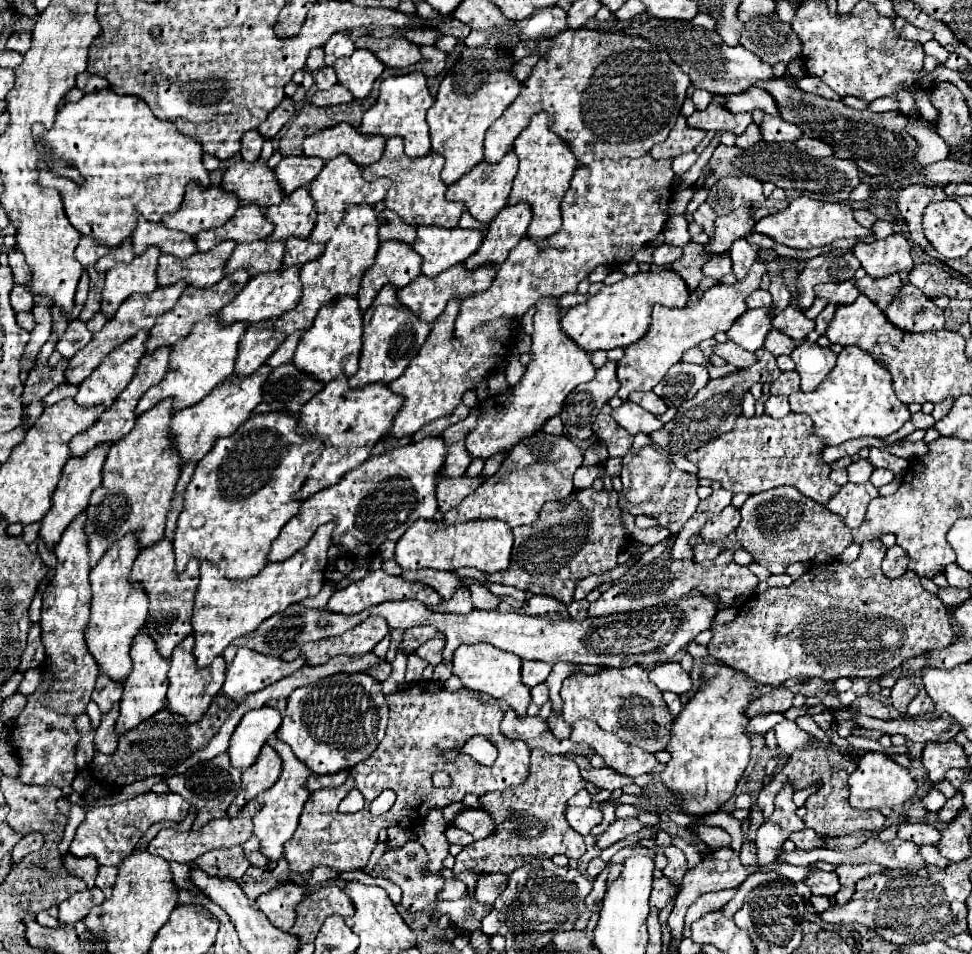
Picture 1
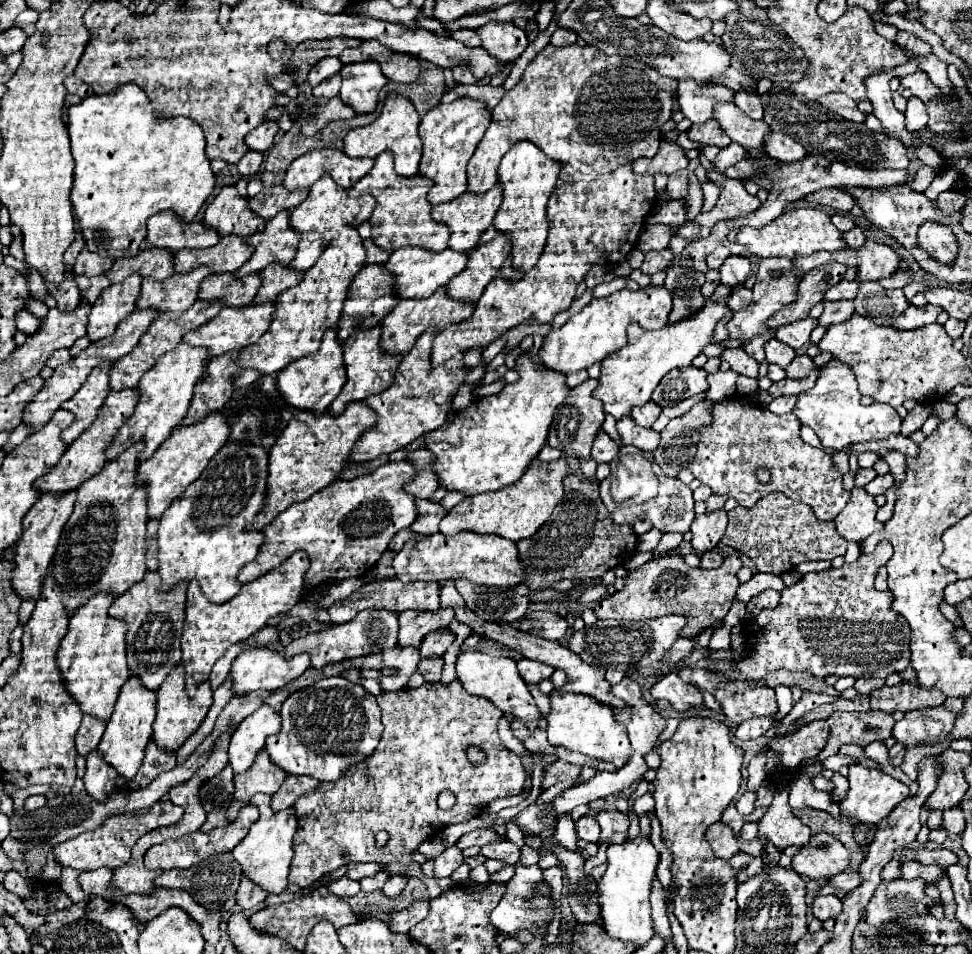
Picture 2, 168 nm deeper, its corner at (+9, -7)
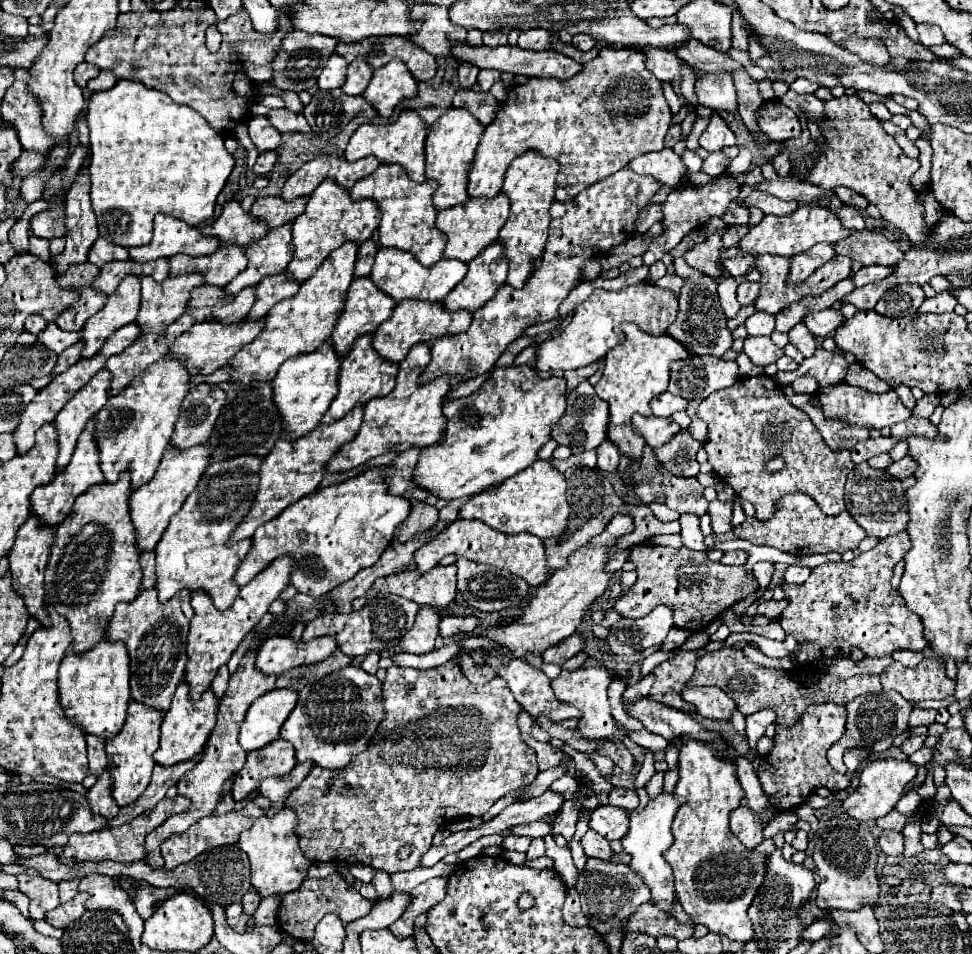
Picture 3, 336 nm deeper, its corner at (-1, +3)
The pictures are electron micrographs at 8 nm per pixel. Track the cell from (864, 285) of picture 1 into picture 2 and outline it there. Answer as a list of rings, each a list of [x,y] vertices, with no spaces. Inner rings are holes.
[[[862,282],[854,304],[856,314],[870,318],[878,326],[892,326],[906,310],[908,300],[902,290],[884,290],[878,282]]]

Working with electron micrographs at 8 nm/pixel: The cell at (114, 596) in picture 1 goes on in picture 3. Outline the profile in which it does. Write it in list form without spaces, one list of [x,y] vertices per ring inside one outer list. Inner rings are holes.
[[[106,634],[96,646],[92,646],[82,654],[68,650],[68,654],[62,658],[60,664],[58,686],[60,686],[60,704],[70,720],[78,722],[88,734],[102,736],[104,740],[112,738],[114,734],[120,732],[130,702],[128,650],[124,650],[124,646],[116,646],[116,642],[108,642]]]

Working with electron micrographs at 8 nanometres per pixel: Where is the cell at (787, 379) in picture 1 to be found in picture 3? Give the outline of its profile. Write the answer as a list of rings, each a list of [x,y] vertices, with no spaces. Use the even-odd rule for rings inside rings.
[[[818,348],[814,356],[804,358],[804,362],[794,372],[778,372],[776,382],[788,386],[800,376],[812,376],[820,382],[820,386],[830,386],[844,380],[846,370],[848,370],[848,362],[844,356],[836,356],[832,352]]]

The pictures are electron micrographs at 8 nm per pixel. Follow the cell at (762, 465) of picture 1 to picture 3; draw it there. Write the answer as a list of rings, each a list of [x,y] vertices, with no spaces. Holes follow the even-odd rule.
[[[764,374],[754,378],[740,378],[740,382],[736,382],[734,386],[718,390],[716,394],[710,394],[706,400],[702,400],[696,414],[708,424],[708,438],[704,442],[708,462],[712,464],[714,472],[736,490],[736,494],[742,500],[748,500],[754,504],[758,520],[768,518],[772,514],[774,502],[780,496],[796,492],[796,490],[802,490],[804,494],[812,496],[826,514],[840,514],[844,510],[844,486],[846,486],[848,474],[854,470],[854,462],[850,460],[850,450],[836,452],[828,448],[818,428],[808,418],[808,414],[792,406],[788,398],[784,396],[782,388],[772,378]],[[758,380],[766,382],[764,388],[758,388]],[[774,454],[780,454],[786,458],[786,468],[776,474],[770,474],[768,470],[764,470],[764,462]]]

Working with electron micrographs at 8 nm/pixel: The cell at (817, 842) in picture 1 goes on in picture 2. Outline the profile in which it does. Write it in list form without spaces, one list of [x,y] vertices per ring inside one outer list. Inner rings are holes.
[[[814,834],[792,858],[792,868],[812,880],[830,880],[850,864],[850,854],[840,840],[830,834]]]

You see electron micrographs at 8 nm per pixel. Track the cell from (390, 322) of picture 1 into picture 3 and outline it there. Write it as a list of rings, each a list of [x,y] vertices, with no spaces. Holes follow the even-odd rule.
[[[372,334],[360,336],[360,338],[352,344],[352,350],[348,352],[348,356],[342,360],[340,378],[338,378],[338,396],[336,396],[334,402],[330,404],[330,408],[328,408],[328,412],[324,414],[322,422],[336,422],[336,420],[340,420],[344,414],[348,414],[356,404],[366,404],[368,400],[372,400],[372,398],[376,398],[376,396],[386,396],[386,394],[390,394],[390,392],[394,390],[396,374],[398,374],[398,364],[382,358],[382,356],[374,350],[374,346],[372,346]]]

